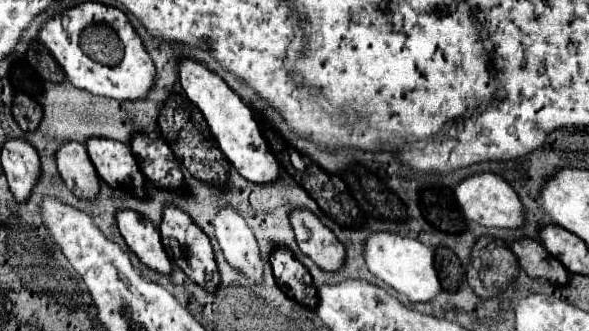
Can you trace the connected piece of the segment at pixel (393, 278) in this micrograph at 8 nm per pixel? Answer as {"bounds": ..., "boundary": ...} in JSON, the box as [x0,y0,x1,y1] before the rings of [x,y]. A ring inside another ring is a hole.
{"bounds":[365,234,441,302],"boundary":[[[373,234],[373,238],[365,242],[365,260],[371,274],[399,294],[405,294],[411,302],[431,302],[441,290],[433,264],[433,250],[419,240],[401,238],[399,234]]]}

